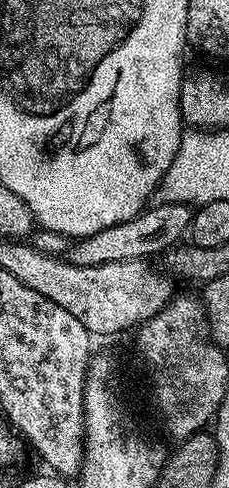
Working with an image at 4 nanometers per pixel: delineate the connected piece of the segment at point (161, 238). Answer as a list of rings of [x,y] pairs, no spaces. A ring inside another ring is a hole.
[[[161,204],[157,207],[149,205],[141,210],[137,218],[126,220],[122,224],[114,224],[110,228],[102,228],[102,232],[94,232],[85,238],[71,243],[70,260],[79,266],[94,264],[114,264],[118,260],[152,260],[152,257],[163,255],[181,241],[180,238],[189,233],[193,207],[186,204]]]

